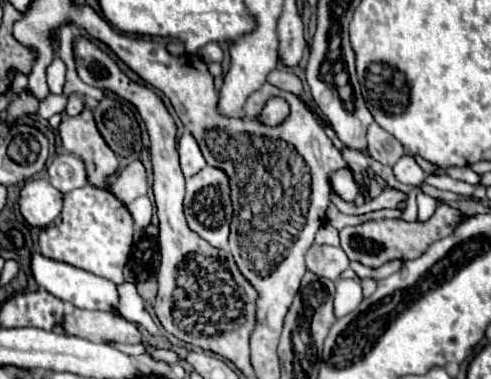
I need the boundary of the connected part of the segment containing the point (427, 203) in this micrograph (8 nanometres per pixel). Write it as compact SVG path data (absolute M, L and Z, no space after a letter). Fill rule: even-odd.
M418 194L418 220L428 220L434 208L440 204L440 198L432 198L428 194ZM434 206L434 208L432 208Z

